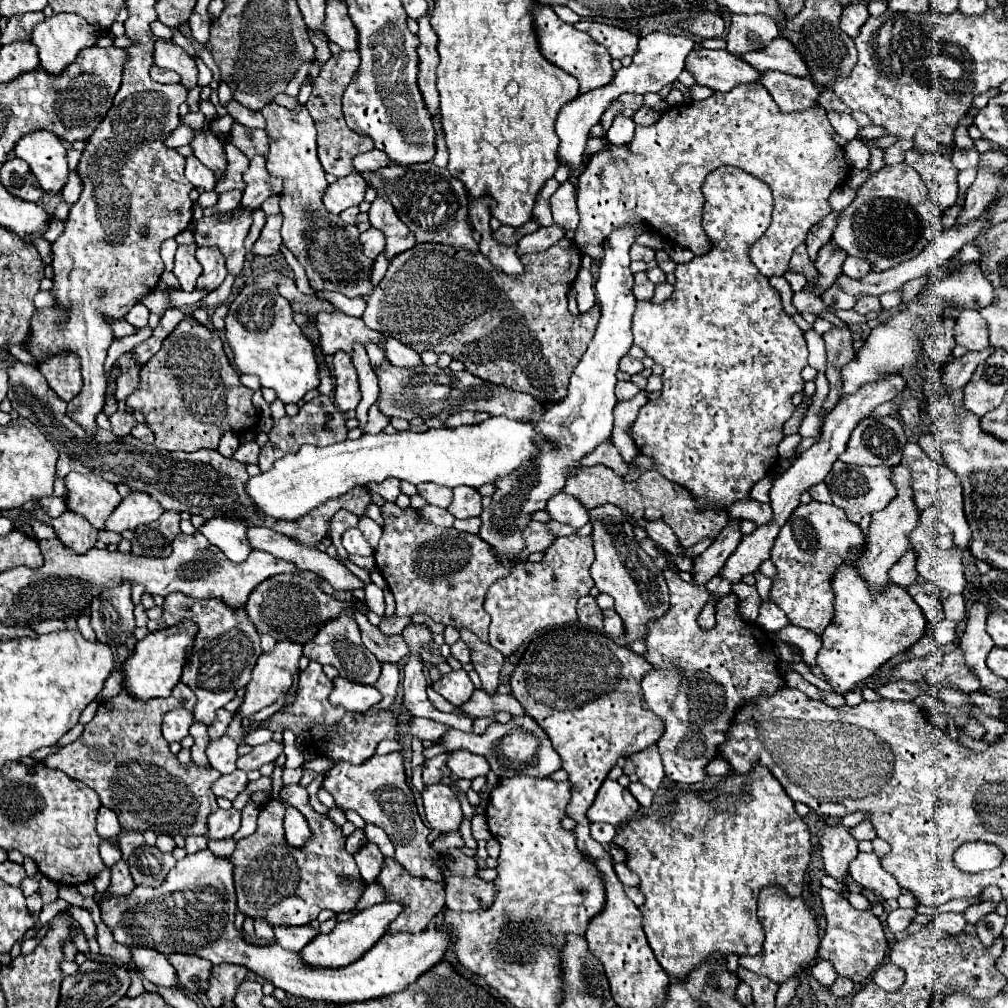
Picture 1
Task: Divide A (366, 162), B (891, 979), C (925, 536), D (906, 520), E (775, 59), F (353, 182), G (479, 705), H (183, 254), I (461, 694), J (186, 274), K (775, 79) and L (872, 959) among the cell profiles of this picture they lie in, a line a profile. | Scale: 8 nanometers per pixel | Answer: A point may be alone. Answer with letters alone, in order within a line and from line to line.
A
B
C
D
E
F
G
H J
I
K
L

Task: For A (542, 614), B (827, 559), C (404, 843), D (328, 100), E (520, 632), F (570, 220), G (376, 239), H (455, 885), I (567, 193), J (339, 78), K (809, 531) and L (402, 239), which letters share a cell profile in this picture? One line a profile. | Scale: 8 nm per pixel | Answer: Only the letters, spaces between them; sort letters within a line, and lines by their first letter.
A E
B K
C
D J
F I
G
H
L

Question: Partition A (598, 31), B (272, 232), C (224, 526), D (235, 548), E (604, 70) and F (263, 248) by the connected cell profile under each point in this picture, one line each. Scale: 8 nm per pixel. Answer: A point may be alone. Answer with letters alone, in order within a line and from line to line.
A
B F
C D
E

